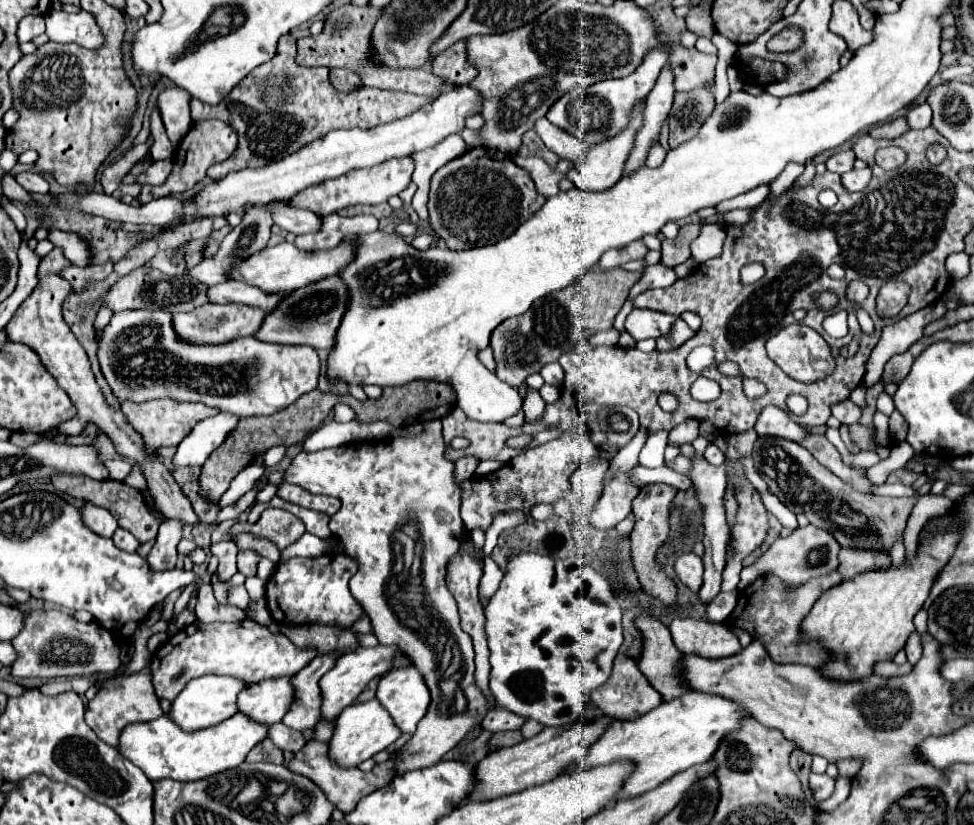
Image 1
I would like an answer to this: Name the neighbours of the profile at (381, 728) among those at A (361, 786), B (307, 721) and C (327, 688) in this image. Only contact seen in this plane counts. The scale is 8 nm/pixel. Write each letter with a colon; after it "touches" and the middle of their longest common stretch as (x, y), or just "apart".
A: touches (335, 763)
B: apart
C: touches (344, 709)

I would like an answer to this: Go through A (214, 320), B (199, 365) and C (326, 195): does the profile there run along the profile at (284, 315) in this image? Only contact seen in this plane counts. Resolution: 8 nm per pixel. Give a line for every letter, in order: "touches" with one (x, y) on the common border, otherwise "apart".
A: touches (259, 326)
B: touches (284, 344)
C: apart

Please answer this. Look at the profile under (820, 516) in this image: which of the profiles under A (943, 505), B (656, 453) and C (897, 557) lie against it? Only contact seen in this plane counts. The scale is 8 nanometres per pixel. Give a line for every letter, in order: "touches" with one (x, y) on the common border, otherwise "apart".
A: touches (911, 511)
B: apart
C: touches (895, 543)

